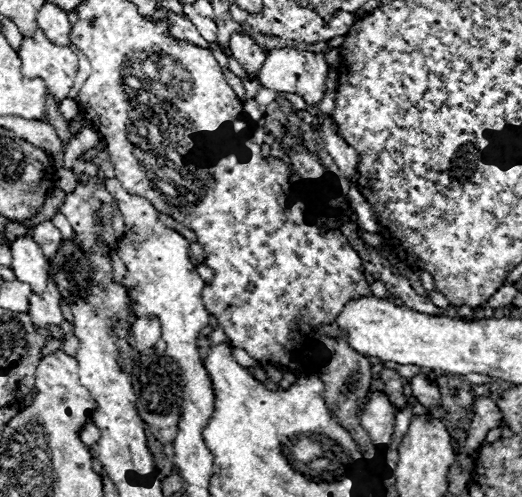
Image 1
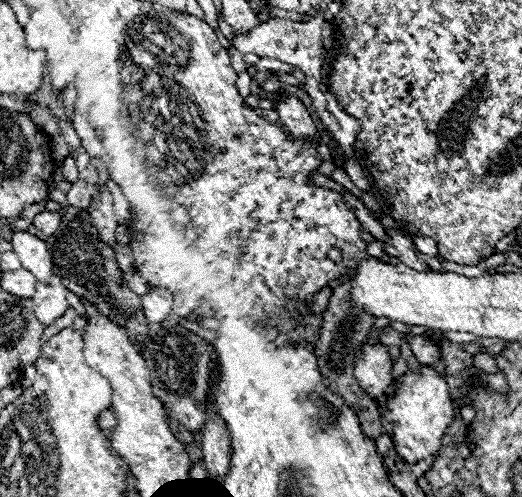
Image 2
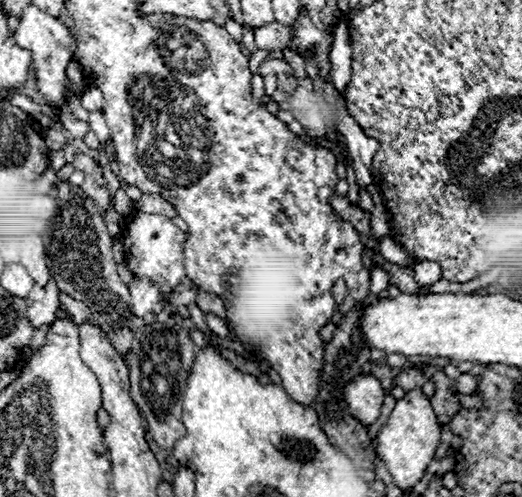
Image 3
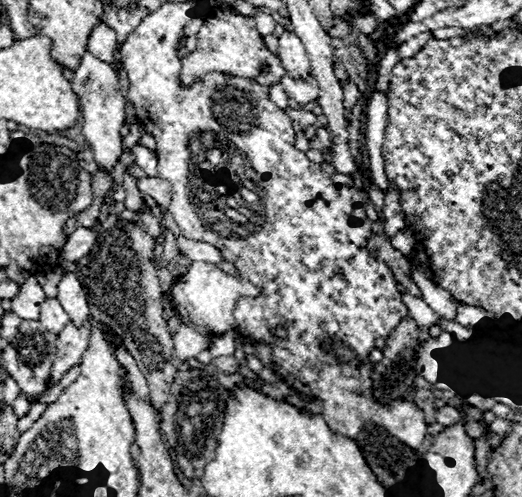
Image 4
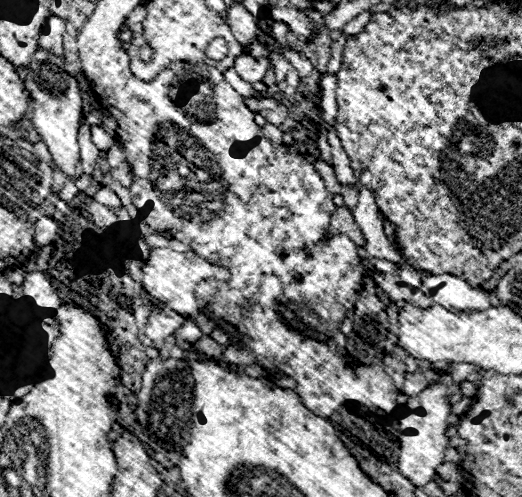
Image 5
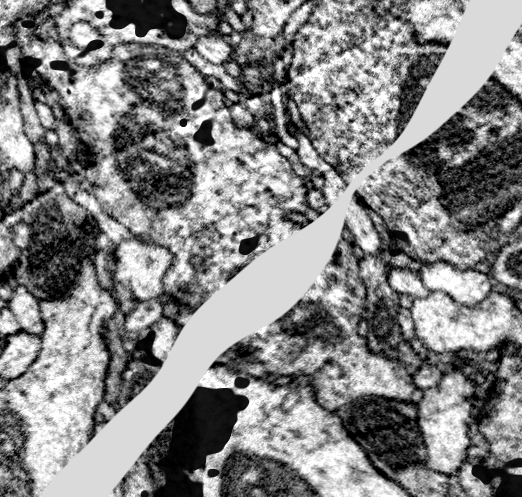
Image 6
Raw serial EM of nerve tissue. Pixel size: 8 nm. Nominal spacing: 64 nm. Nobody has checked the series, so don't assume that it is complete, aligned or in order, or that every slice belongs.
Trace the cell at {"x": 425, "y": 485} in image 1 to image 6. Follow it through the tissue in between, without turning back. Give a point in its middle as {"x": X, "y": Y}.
{"x": 442, "y": 418}

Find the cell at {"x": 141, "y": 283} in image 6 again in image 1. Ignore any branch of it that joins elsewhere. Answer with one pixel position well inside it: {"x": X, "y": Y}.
{"x": 162, "y": 281}

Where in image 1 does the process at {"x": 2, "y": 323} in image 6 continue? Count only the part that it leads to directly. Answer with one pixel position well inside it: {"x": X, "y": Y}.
{"x": 14, "y": 297}

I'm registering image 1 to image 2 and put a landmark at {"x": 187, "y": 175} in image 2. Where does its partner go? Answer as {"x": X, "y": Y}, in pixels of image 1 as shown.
{"x": 195, "y": 204}

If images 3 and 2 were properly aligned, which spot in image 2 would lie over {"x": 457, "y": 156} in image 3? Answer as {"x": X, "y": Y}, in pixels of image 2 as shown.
{"x": 446, "y": 129}

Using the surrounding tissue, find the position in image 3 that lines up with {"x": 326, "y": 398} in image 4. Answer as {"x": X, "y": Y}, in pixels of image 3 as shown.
{"x": 285, "y": 370}

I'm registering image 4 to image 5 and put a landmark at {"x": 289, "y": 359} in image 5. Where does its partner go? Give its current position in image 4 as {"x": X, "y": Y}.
{"x": 320, "y": 382}

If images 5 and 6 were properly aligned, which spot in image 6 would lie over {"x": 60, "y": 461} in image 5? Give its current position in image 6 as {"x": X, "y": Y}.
{"x": 41, "y": 438}

